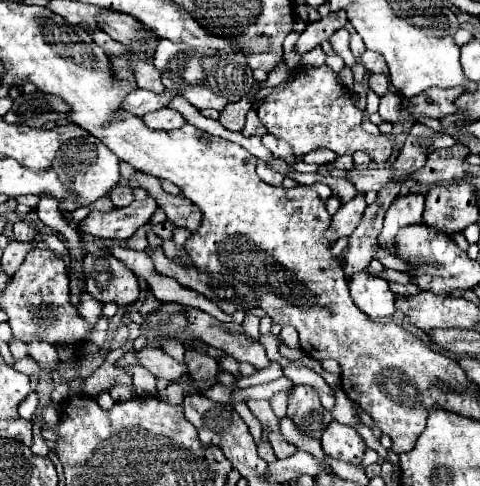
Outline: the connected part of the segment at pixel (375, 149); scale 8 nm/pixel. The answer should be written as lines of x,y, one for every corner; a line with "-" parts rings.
327,66
299,70
297,78
287,88
275,90
267,96
267,100
257,108
257,114
269,134
293,146
295,156
305,156
317,148
329,148
339,156
361,150
375,164
385,164
393,152
391,142
383,134
373,136
361,128
363,112
353,104
351,92
339,84
337,74

